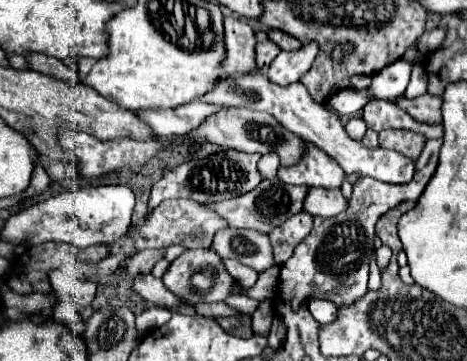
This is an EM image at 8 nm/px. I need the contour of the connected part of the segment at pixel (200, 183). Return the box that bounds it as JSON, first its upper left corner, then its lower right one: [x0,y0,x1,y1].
[148,149,262,211]

